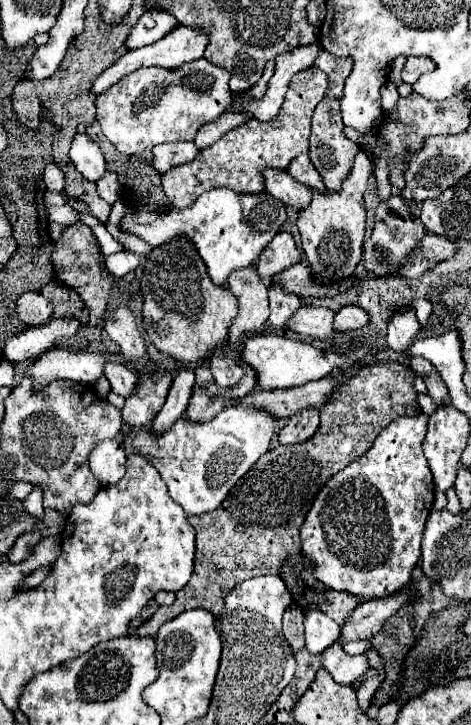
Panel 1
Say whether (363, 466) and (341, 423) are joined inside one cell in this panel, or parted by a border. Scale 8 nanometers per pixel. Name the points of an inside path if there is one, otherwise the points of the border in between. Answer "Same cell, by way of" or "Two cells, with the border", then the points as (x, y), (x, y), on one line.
Two cells, with the border (327, 482), (336, 473), (351, 465), (352, 461), (367, 453), (368, 449), (374, 444), (376, 437), (387, 426)

